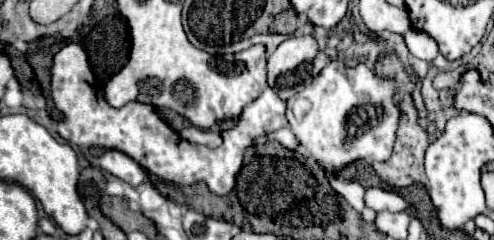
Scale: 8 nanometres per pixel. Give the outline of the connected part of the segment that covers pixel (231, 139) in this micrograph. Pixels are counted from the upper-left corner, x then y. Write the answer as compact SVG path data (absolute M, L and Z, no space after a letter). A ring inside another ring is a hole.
M69 43L65 45L55 57L53 57L53 69L51 69L51 97L55 107L65 113L65 129L59 129L57 133L85 149L91 147L103 147L103 149L117 149L131 159L135 159L143 169L149 173L171 181L171 183L181 183L181 185L193 185L197 181L205 181L207 187L217 193L217 195L227 195L233 185L235 177L241 169L243 153L251 145L251 141L259 135L271 133L275 129L287 127L287 117L285 117L285 101L271 89L267 87L237 119L237 125L229 131L223 131L223 145L219 149L209 149L205 145L195 145L189 141L179 139L179 135L161 119L161 115L155 111L151 105L143 103L127 103L123 107L111 107L105 101L103 87L97 83L85 51Z

